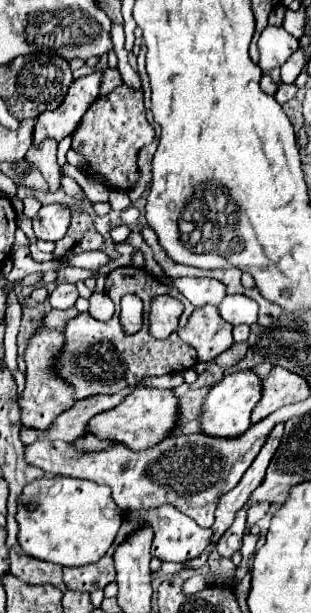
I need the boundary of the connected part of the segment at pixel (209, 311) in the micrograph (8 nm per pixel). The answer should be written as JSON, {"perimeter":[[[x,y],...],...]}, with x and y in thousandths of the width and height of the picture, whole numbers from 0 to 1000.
{"perimeter":[[[653,499],[621,509],[595,535],[576,535],[569,545],[595,561],[633,571],[640,591],[691,587],[711,574],[743,568],[743,529],[723,529],[711,515],[698,515],[691,499]]]}

